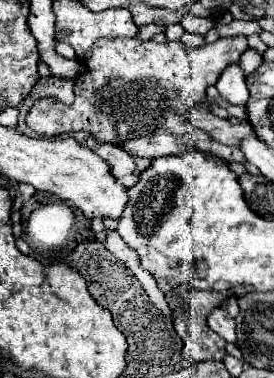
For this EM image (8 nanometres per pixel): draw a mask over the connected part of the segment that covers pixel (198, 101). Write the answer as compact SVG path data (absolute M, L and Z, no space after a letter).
M222 37L198 49L186 47L182 41L136 41L136 39L98 39L92 45L92 55L86 61L88 71L76 79L76 101L66 107L52 97L34 103L26 125L46 137L86 131L102 143L116 145L132 157L164 157L182 155L190 149L200 149L218 155L224 161L246 163L238 147L228 147L196 129L184 117L194 105L210 107L206 87L214 85L220 73L240 59L246 51L246 37Z

